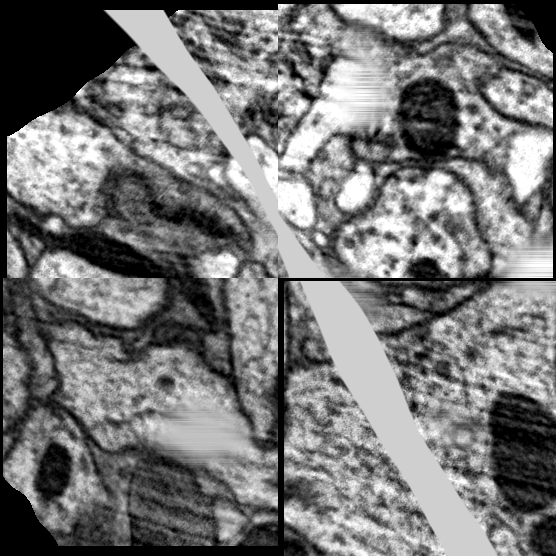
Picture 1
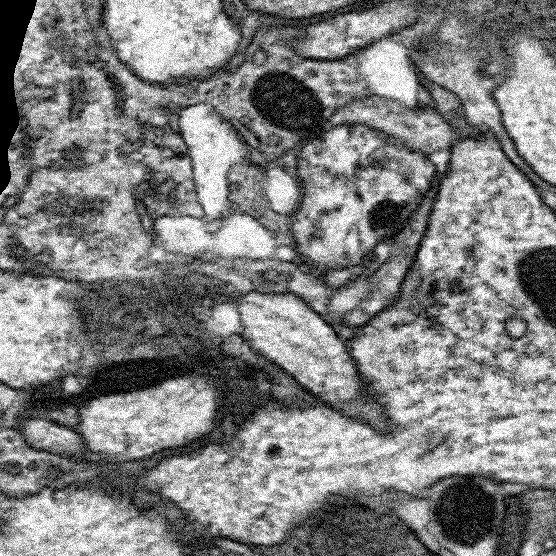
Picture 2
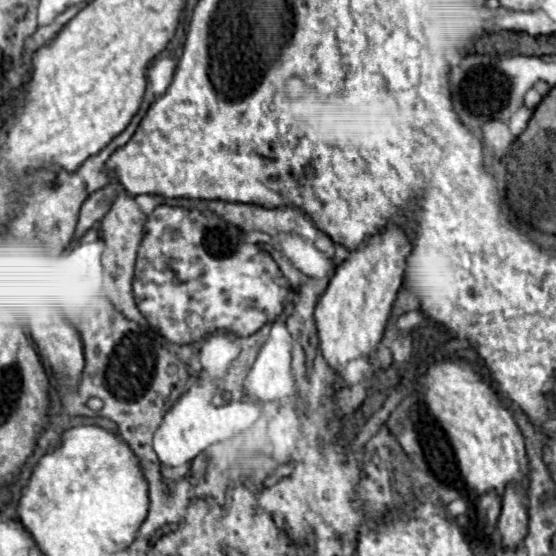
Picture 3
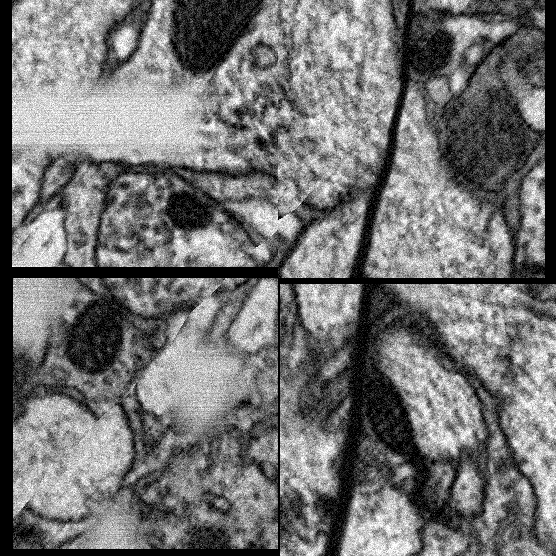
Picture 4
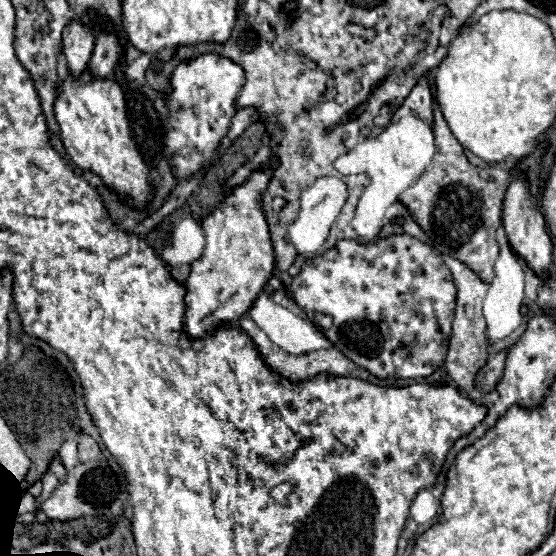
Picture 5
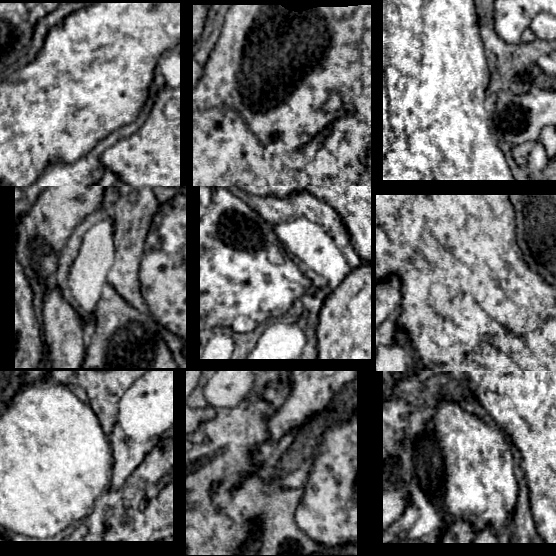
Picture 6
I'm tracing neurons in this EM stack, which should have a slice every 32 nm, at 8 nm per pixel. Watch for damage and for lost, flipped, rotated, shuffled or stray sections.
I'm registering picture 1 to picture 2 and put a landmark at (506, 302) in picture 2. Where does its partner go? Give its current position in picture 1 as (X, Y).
(470, 414)

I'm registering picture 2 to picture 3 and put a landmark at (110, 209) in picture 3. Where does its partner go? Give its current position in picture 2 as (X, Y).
(444, 120)

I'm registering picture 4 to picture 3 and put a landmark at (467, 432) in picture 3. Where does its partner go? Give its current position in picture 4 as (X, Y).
(417, 396)

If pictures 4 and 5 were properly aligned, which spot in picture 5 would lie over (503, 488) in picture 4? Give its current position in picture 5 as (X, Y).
(43, 54)

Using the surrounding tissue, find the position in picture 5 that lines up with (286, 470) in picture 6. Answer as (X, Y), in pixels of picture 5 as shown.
(260, 118)

